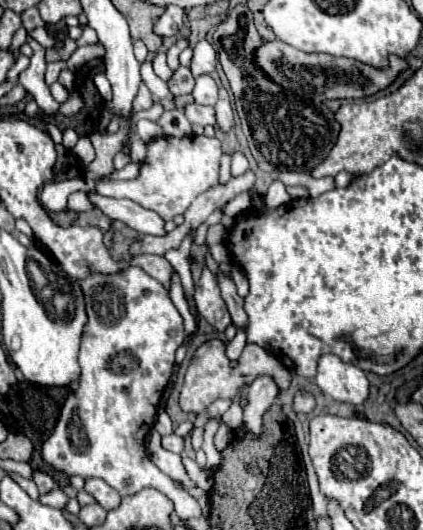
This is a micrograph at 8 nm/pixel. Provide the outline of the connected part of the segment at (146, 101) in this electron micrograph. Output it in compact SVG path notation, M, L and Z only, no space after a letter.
M142 82L142 84L140 84L140 90L138 90L138 96L136 96L136 98L134 98L134 102L132 102L130 116L138 114L138 112L142 112L142 110L148 110L152 104L154 104L152 94L150 94L150 90L146 88L146 84Z

